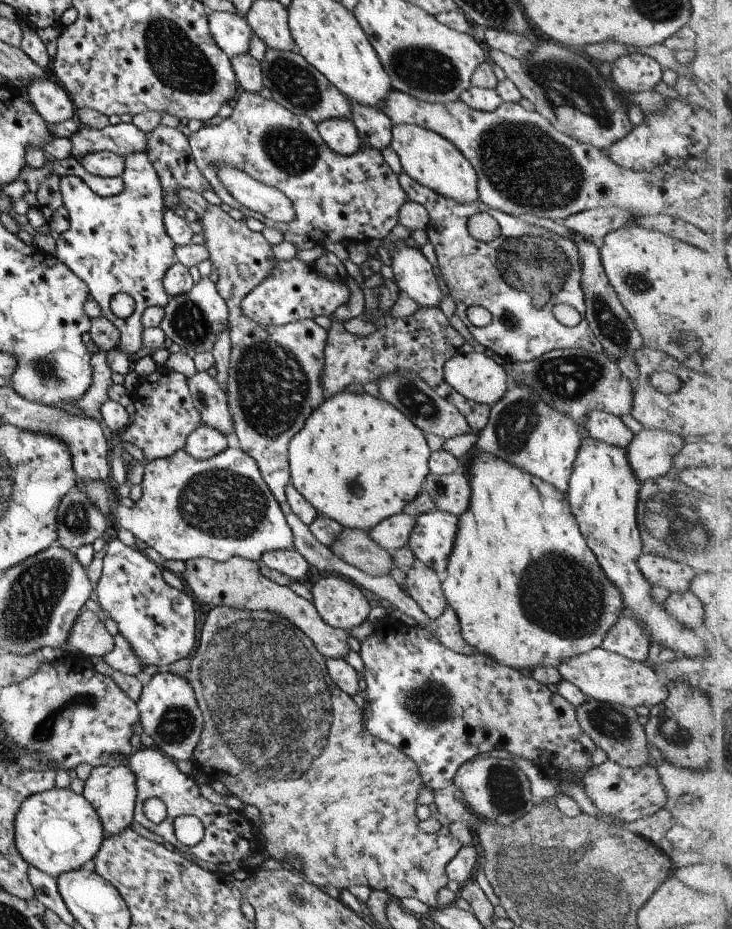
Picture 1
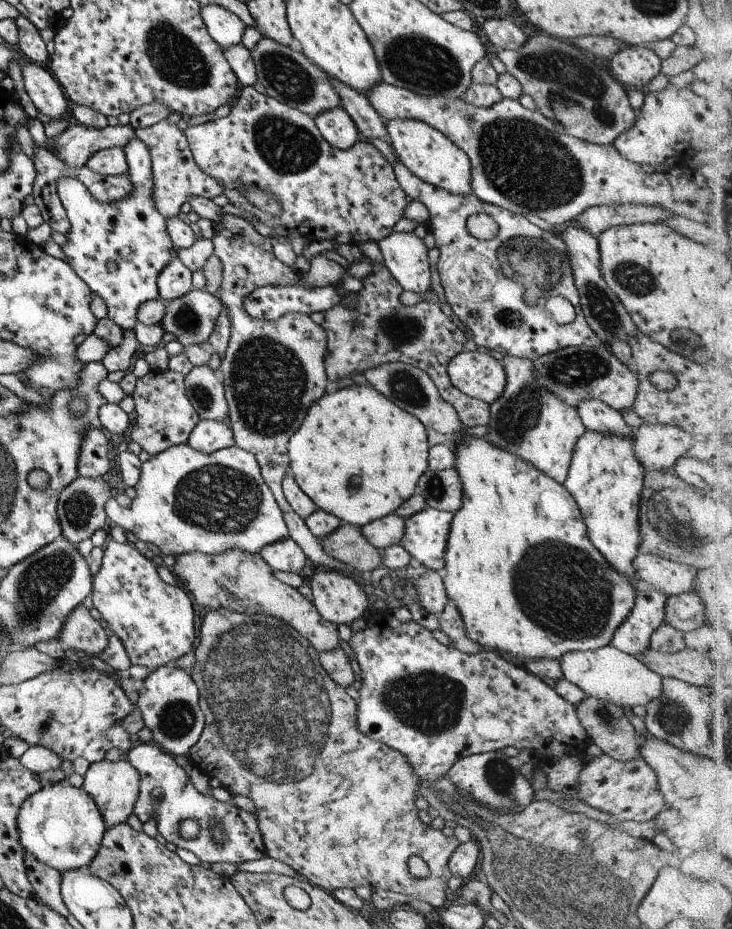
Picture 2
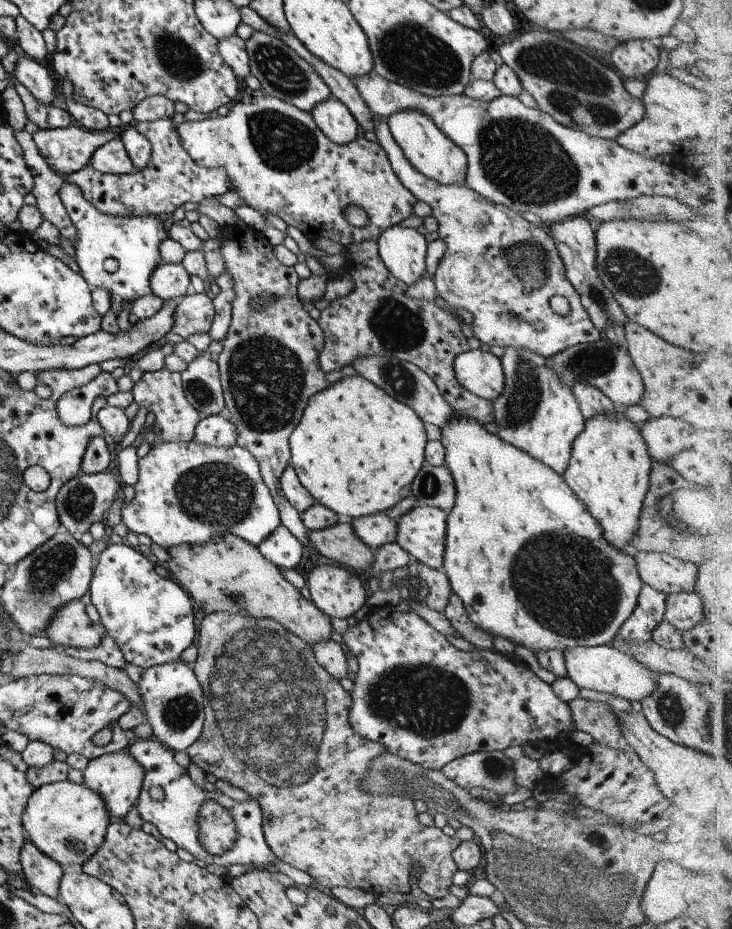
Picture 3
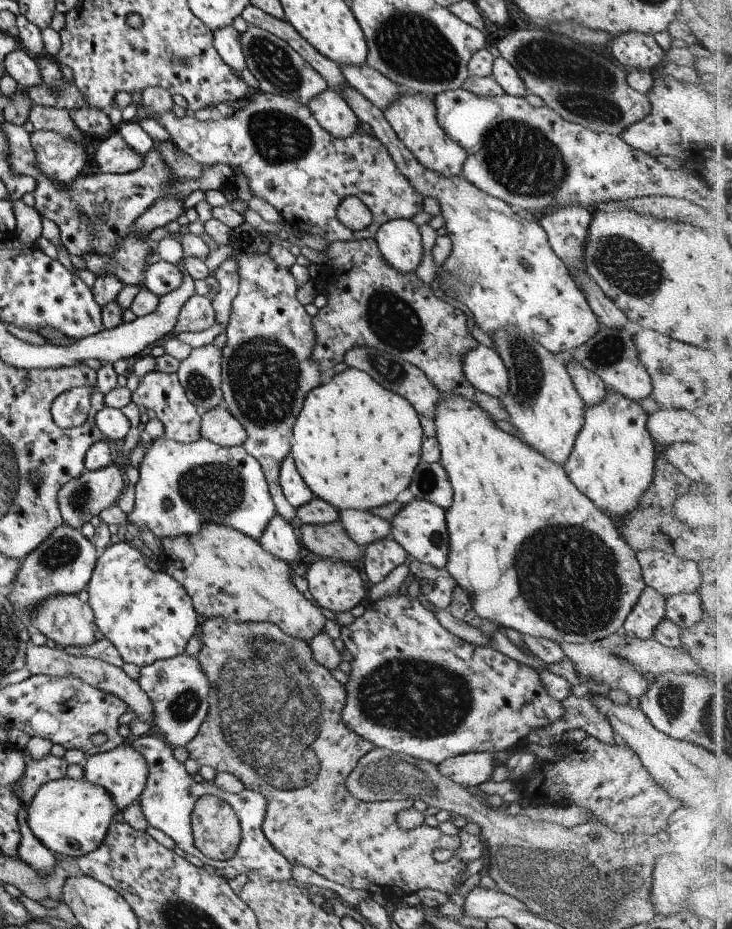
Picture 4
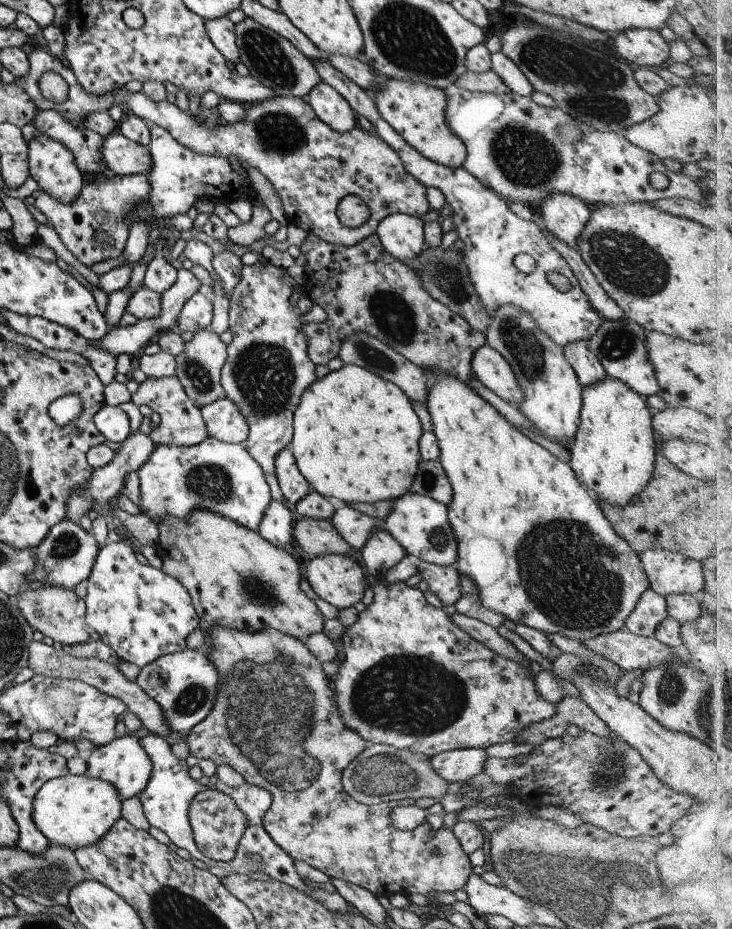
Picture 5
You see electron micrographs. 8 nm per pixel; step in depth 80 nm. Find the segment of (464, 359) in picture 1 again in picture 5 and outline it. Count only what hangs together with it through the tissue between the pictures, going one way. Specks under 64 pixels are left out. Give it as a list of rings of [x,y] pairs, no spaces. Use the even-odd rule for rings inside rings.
[[[488,344],[475,350],[470,367],[474,377],[501,400],[513,406],[522,400],[511,365]]]

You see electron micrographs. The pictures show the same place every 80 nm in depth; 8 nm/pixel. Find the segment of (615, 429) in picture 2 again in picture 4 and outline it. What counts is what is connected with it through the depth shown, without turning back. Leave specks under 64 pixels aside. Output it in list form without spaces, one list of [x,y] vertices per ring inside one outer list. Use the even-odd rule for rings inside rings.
[[[573,359],[566,364],[566,370],[577,394],[580,394],[581,400],[584,402],[585,409],[586,406],[599,402],[604,397],[606,388],[597,373],[586,369],[580,362]]]

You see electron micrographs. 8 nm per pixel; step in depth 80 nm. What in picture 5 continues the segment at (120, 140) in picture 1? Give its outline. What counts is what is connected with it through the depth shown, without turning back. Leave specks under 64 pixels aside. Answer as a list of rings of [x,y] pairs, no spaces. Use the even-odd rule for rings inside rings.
[[[41,134],[28,142],[28,176],[37,184],[38,190],[46,192],[57,202],[67,205],[77,200],[83,180],[80,170],[75,166],[73,155],[60,142]]]

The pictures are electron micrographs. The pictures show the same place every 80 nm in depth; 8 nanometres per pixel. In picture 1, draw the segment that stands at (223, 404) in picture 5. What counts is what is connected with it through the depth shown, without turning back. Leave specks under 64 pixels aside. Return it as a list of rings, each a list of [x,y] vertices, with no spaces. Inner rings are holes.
[[[199,423],[197,428],[187,435],[182,449],[193,458],[208,459],[219,454],[225,447],[227,441],[220,430]]]

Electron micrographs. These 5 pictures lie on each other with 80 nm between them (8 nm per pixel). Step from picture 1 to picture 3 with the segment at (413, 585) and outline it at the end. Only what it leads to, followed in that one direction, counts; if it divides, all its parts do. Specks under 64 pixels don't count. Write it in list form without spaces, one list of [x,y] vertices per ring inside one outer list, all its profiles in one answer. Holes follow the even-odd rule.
[[[411,556],[406,566],[408,577],[415,578],[420,584],[427,584],[429,592],[424,601],[425,606],[439,612],[443,611],[447,606],[449,593],[452,591],[444,571],[422,565]]]

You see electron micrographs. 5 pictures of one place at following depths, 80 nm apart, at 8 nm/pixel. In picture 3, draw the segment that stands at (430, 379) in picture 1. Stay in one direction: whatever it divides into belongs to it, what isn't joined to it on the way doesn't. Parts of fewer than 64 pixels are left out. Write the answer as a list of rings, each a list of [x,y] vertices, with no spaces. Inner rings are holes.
[[[376,241],[351,243],[344,249],[347,267],[342,274],[349,274],[353,287],[350,292],[337,297],[320,310],[316,318],[323,333],[323,344],[318,354],[318,365],[322,372],[340,370],[357,357],[397,357],[413,363],[427,374],[455,415],[474,418],[482,425],[493,422],[492,402],[463,389],[454,377],[453,359],[469,350],[467,338],[457,321],[458,314],[450,309],[439,308],[433,301],[407,297],[406,284],[398,281],[379,258]]]

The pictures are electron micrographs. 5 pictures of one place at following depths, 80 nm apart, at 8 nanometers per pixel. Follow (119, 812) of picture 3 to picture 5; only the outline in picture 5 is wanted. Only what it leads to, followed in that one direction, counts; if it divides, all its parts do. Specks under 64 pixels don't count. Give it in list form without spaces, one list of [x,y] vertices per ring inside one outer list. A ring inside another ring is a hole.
[[[127,733],[107,744],[96,746],[86,761],[86,771],[91,778],[110,782],[117,791],[120,801],[139,794],[147,784],[152,769],[151,761],[140,745],[139,733]]]

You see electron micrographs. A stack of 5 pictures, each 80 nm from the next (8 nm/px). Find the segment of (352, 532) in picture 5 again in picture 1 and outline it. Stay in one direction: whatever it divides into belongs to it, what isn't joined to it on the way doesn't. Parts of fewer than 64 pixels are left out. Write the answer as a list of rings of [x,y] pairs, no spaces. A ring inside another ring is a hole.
[[[401,512],[384,518],[372,529],[369,529],[367,534],[379,548],[391,553],[395,549],[406,545],[413,523],[414,517]]]

